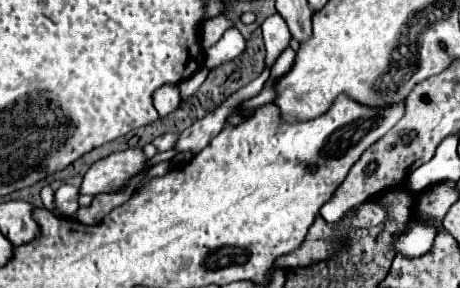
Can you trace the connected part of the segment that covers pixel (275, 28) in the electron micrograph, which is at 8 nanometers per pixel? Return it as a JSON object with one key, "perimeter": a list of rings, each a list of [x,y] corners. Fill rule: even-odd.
{"perimeter":[[[270,16],[262,24],[262,34],[266,42],[266,66],[272,68],[276,58],[290,46],[290,32],[286,22],[282,22],[282,16]]]}

